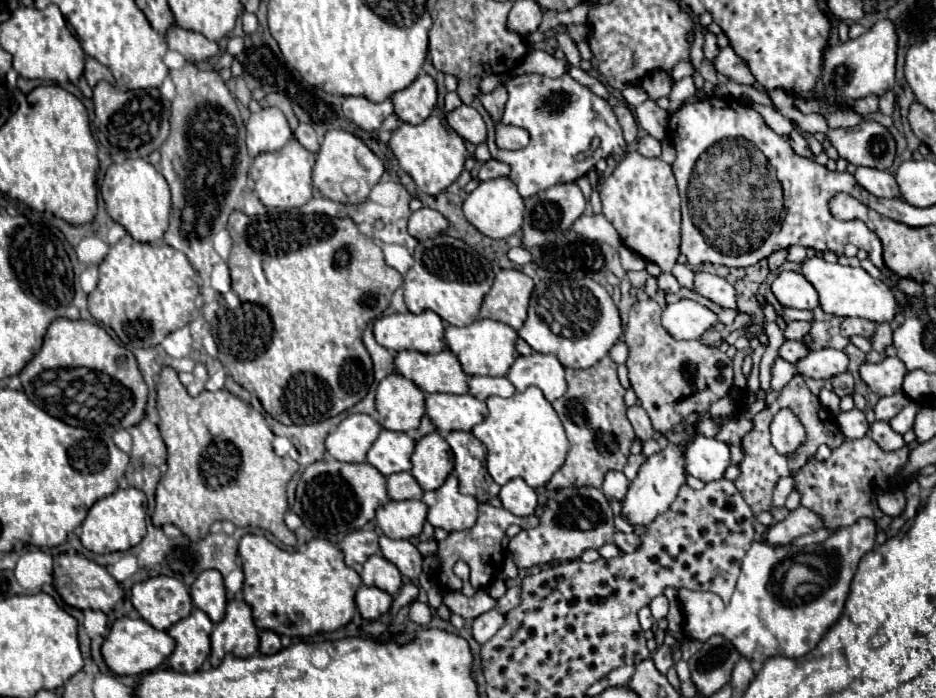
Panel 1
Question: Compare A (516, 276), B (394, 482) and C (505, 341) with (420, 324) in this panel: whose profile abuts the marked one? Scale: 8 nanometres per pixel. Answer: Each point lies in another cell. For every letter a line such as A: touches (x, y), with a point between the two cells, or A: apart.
A: apart
B: apart
C: touches (445, 338)

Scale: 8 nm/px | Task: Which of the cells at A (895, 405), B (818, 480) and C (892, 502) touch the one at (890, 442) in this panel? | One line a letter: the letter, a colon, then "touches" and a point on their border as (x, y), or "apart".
A: touches (883, 421)
B: touches (881, 447)
C: apart

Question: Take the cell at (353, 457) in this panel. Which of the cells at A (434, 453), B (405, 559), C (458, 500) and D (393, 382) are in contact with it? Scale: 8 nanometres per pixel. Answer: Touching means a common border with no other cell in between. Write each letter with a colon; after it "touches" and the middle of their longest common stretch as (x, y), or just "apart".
A: apart
B: apart
C: apart
D: touches (378, 422)

